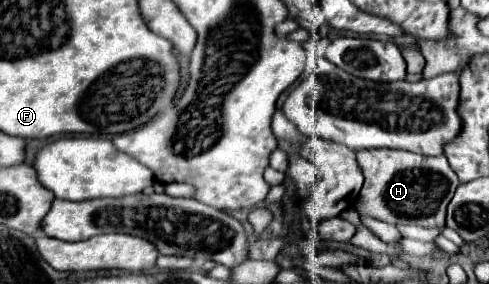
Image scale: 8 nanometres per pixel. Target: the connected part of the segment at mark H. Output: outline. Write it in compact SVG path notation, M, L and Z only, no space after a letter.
M364 149L356 153L364 175L364 187L356 205L360 215L370 215L386 223L404 223L420 227L444 227L446 207L454 189L460 185L446 157L426 157L396 149Z

